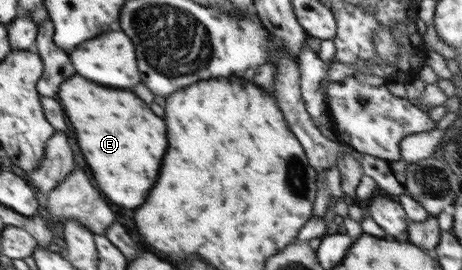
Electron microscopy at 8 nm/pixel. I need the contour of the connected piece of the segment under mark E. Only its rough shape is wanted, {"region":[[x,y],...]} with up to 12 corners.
{"region":[[80,74],[60,104],[100,190],[142,206],[168,128],[134,92]]}

